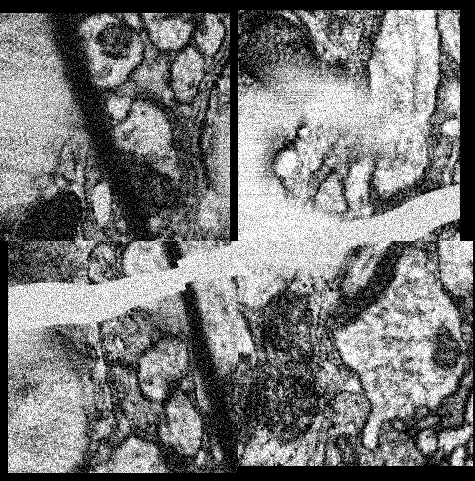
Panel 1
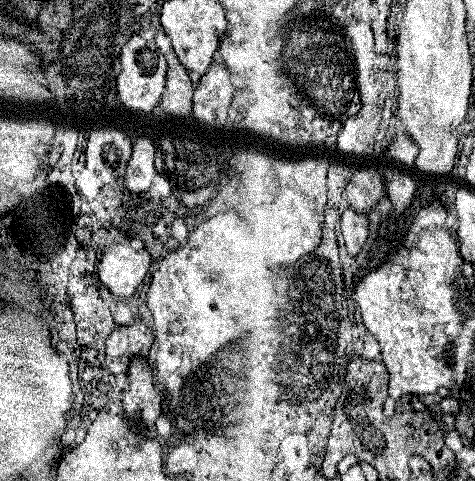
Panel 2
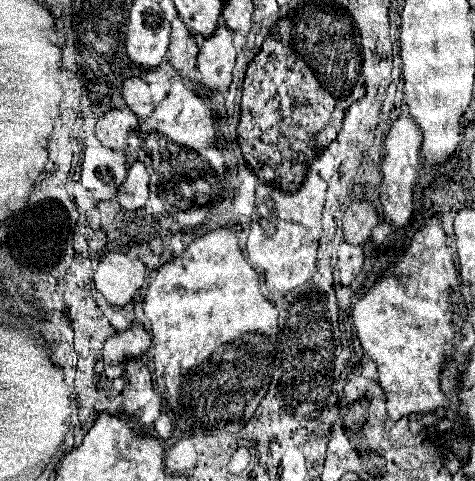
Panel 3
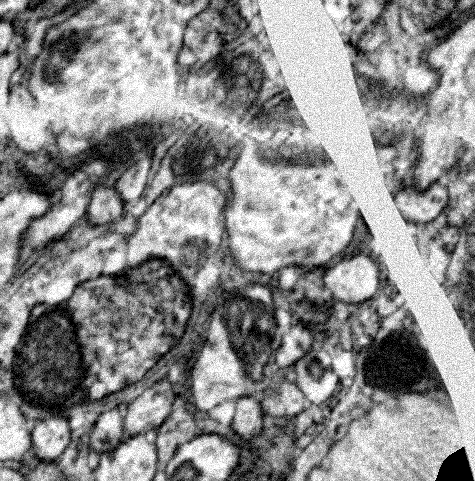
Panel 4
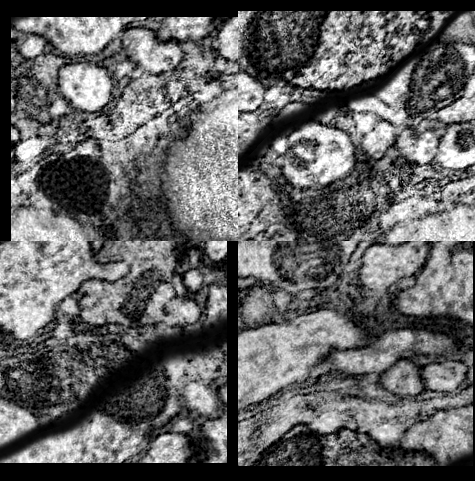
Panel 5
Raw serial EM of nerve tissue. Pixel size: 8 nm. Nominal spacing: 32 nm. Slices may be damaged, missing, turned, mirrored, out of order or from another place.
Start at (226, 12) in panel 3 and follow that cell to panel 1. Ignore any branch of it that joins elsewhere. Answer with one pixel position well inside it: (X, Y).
(209, 35)

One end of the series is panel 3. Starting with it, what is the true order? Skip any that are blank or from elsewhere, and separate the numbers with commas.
3, 2, 4, 5, 1

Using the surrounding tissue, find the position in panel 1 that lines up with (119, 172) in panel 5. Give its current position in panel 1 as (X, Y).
(60, 246)

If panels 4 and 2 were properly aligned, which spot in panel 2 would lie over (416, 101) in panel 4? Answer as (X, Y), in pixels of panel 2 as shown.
(170, 445)

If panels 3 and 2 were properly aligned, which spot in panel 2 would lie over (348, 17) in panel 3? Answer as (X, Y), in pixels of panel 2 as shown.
(345, 27)

